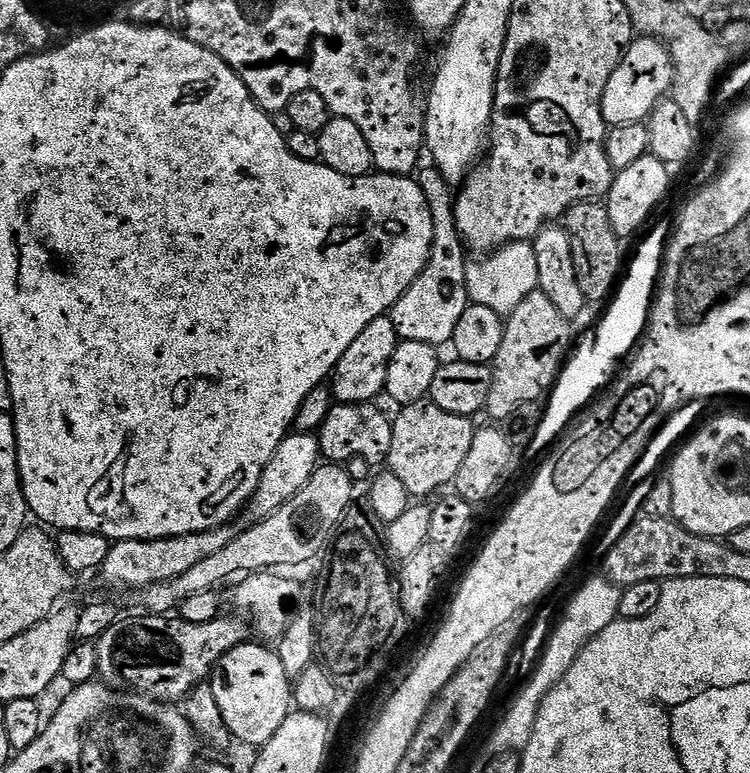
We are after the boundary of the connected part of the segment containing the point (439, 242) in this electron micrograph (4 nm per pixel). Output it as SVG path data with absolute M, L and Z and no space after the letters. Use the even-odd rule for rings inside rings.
M433 229L432 254L411 286L398 298L391 310L396 335L401 341L441 346L448 344L456 333L458 322L470 303L464 264L464 242L458 231Z

